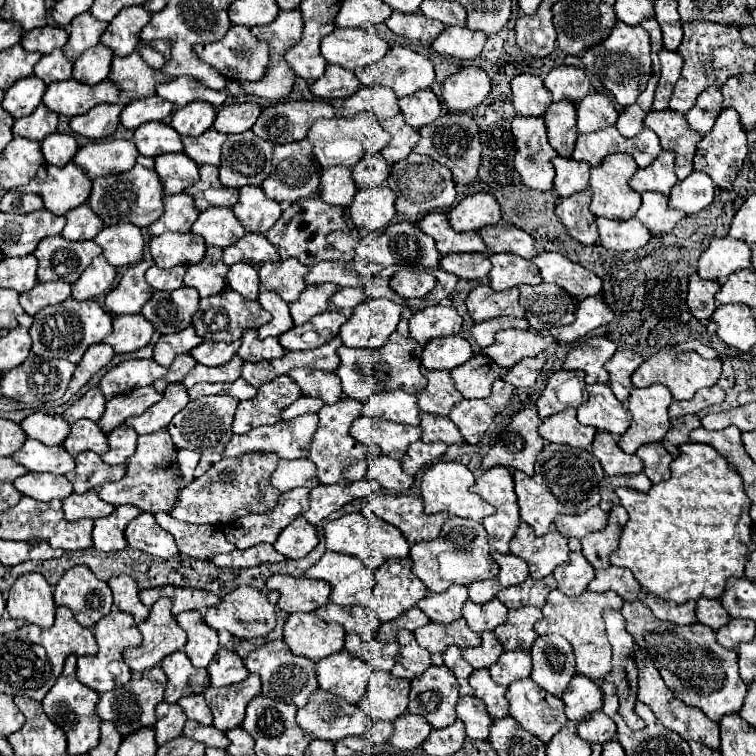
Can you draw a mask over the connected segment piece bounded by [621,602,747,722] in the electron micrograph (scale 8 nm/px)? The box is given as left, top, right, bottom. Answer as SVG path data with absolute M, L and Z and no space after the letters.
M625 602L621 614L627 622L627 632L649 652L661 678L681 702L699 708L713 722L741 710L747 686L737 672L737 652L719 646L711 628L703 624L679 626L663 622L655 618L643 602Z

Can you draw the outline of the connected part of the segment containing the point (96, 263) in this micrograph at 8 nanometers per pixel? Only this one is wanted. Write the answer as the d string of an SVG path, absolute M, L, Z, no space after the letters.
M97 256L73 284L71 296L77 300L91 300L99 294L105 294L111 290L115 276L115 268L103 256Z

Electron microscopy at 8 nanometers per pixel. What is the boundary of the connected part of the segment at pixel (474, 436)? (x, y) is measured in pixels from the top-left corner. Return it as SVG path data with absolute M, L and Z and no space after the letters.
M503 380L493 382L493 392L483 400L461 400L449 418L461 430L465 442L479 444L497 414L505 410L505 406L513 400L515 388Z

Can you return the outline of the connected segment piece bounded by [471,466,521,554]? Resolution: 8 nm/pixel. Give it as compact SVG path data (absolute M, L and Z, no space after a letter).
M495 466L487 470L475 480L475 486L471 490L497 508L493 516L483 520L483 526L489 536L489 544L493 546L493 550L501 554L511 554L509 542L517 532L517 526L521 524L511 470L503 466Z

